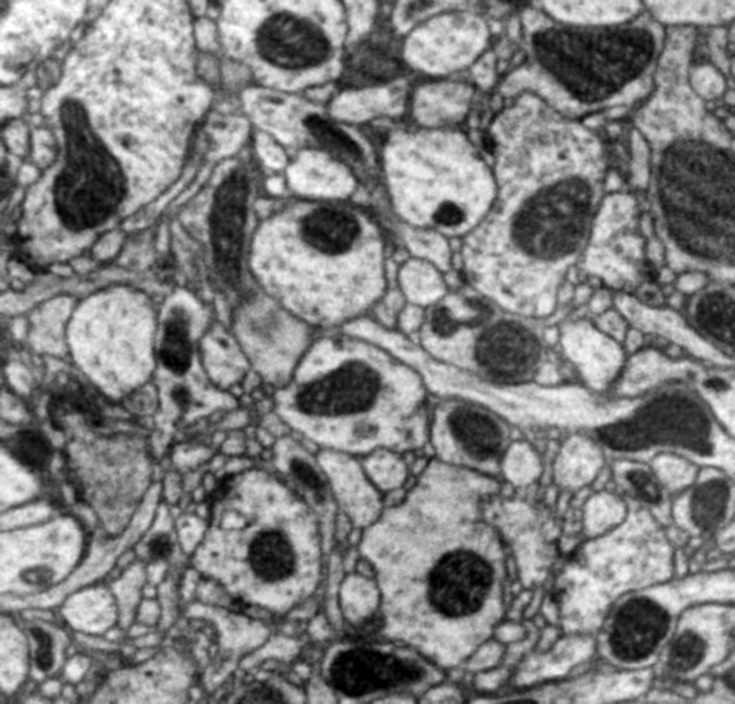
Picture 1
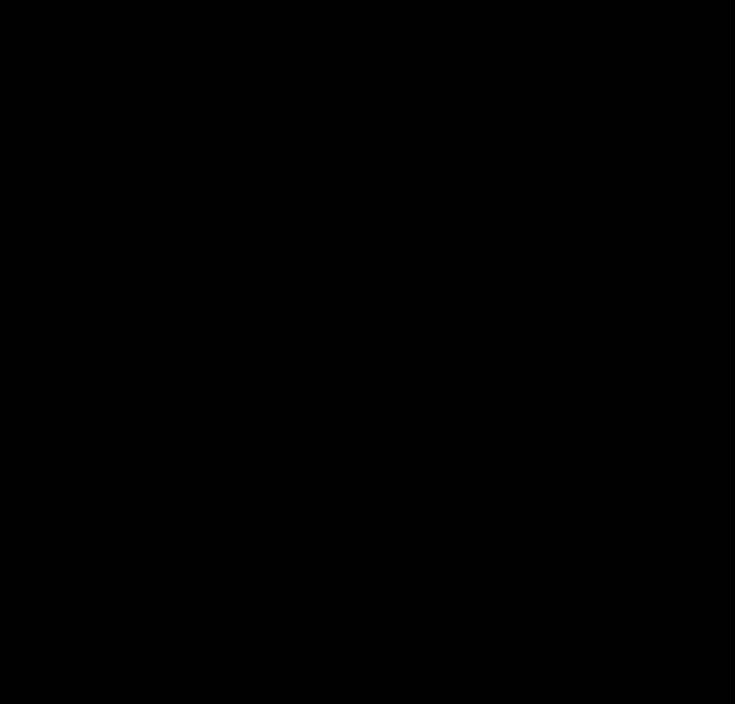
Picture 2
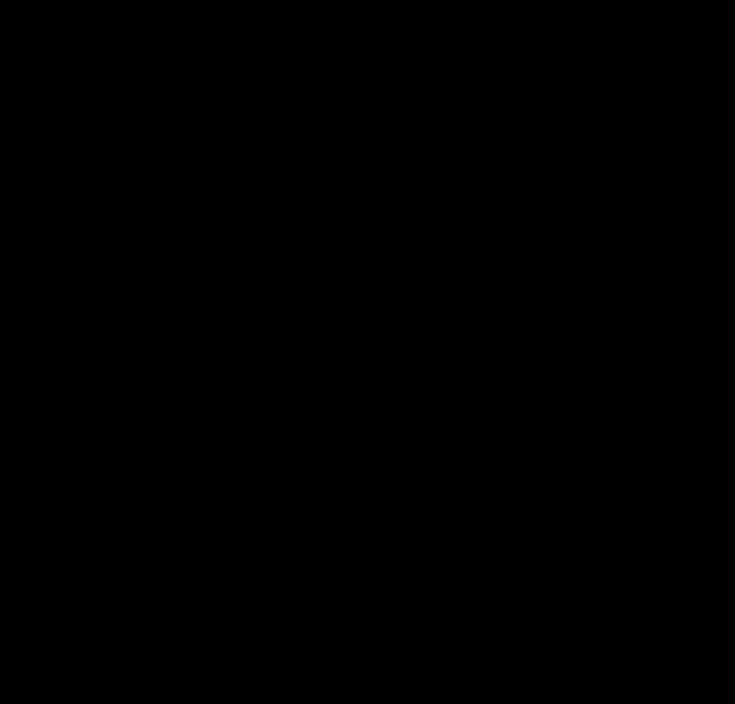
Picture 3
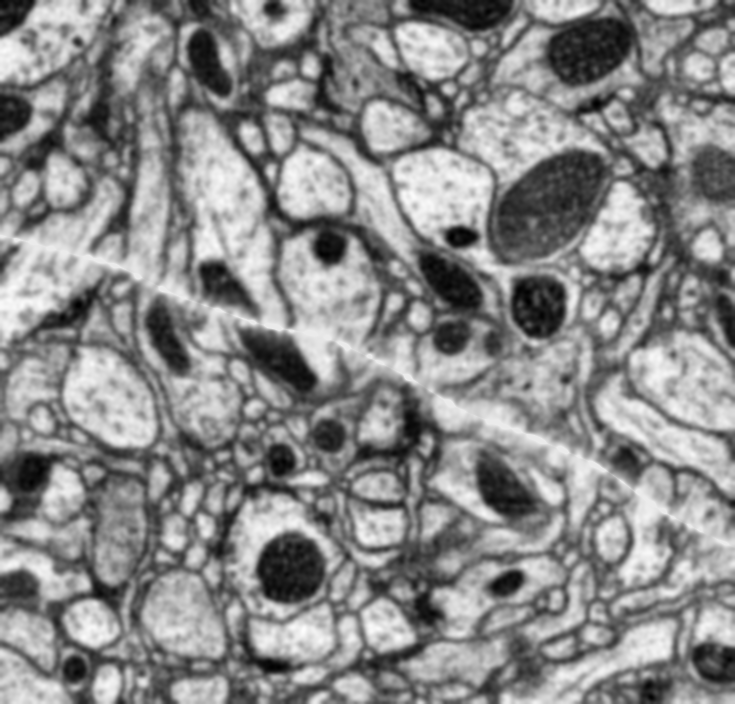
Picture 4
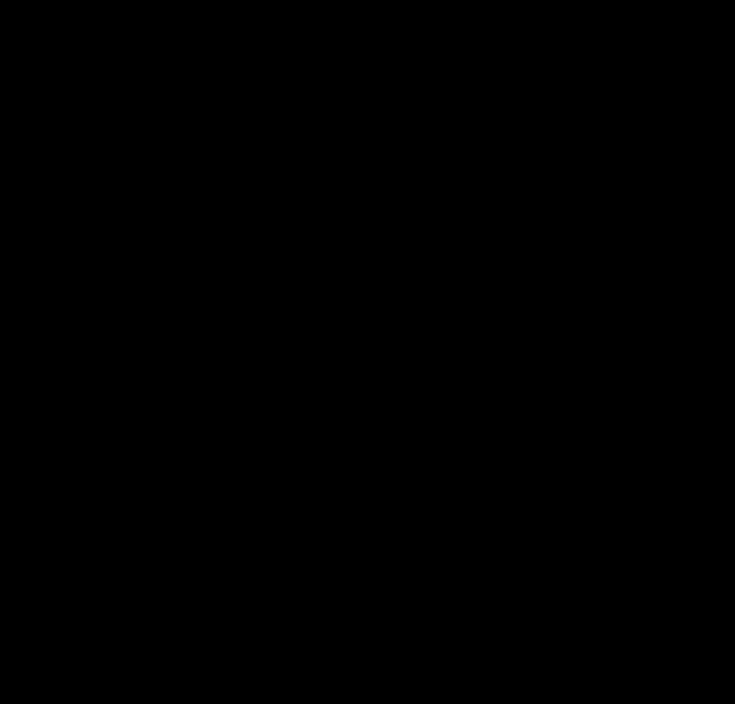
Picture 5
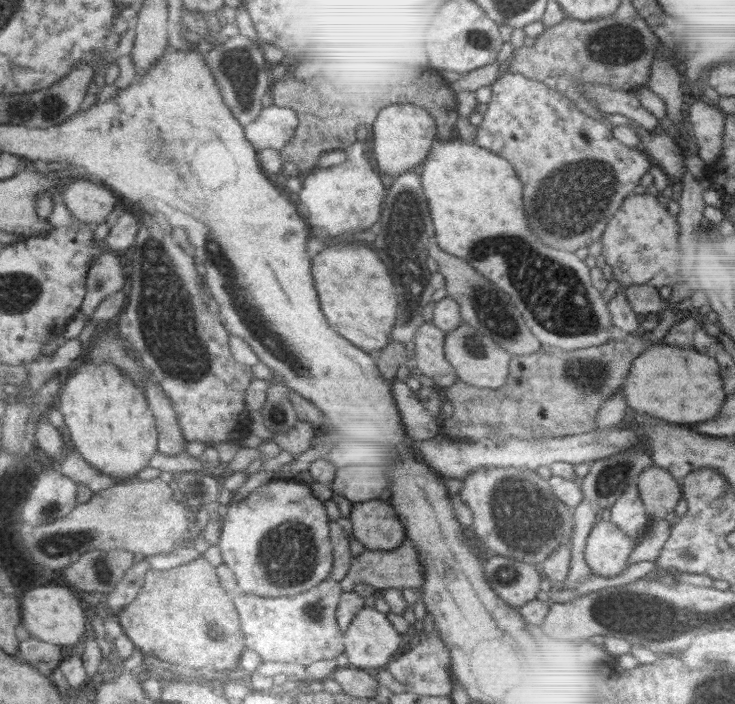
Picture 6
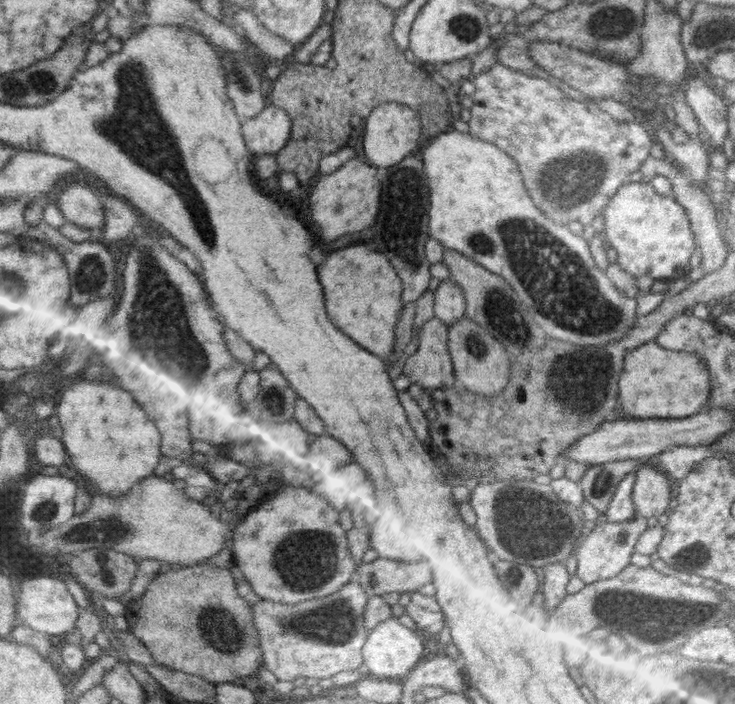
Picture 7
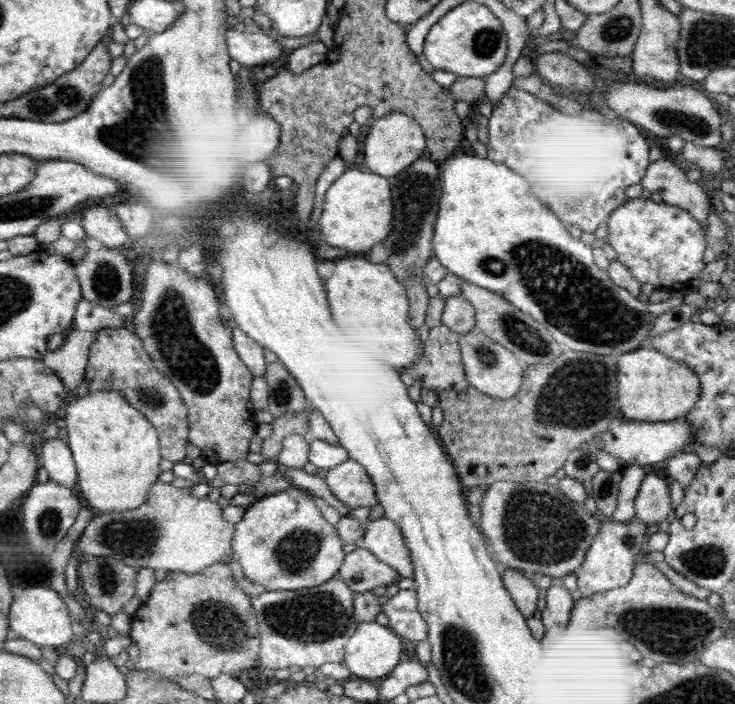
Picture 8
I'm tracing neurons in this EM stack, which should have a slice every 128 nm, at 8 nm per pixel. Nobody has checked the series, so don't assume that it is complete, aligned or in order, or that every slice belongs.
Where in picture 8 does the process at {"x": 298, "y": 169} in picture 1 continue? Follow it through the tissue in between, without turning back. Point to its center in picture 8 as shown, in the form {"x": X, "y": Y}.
{"x": 357, "y": 212}

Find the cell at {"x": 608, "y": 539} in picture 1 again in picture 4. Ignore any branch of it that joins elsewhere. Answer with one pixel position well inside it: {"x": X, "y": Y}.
{"x": 650, "y": 548}

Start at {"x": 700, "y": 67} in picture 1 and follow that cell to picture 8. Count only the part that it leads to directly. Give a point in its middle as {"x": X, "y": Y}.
{"x": 732, "y": 81}

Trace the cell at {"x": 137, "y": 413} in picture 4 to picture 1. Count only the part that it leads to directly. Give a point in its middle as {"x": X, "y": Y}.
{"x": 111, "y": 335}

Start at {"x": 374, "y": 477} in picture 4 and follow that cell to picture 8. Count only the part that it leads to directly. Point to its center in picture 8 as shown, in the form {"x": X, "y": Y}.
{"x": 349, "y": 482}

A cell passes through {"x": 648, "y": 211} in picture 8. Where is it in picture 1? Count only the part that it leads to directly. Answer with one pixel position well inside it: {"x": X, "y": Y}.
{"x": 616, "y": 251}

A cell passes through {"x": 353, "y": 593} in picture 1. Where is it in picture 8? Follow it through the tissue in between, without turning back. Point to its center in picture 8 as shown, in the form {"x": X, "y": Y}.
{"x": 372, "y": 652}

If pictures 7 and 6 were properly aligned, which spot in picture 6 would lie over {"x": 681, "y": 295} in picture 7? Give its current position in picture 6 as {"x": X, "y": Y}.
{"x": 682, "y": 304}

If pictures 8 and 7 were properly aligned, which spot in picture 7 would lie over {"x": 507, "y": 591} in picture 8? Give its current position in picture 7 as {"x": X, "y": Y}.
{"x": 508, "y": 588}

